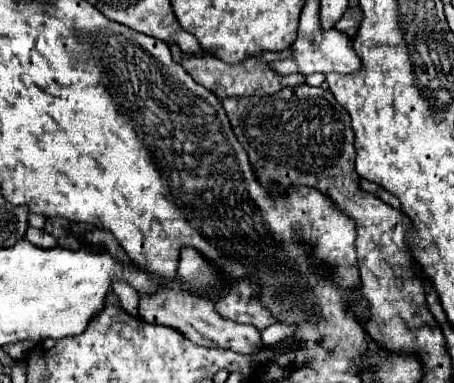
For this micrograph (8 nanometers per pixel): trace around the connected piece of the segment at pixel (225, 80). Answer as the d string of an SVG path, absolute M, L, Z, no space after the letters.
M170 45L172 57L174 61L180 61L182 67L194 77L196 83L204 85L206 89L210 89L216 97L224 99L224 97L250 97L250 95L274 95L284 87L296 87L300 83L304 83L304 75L280 75L276 71L270 69L270 63L276 59L286 59L292 55L292 49L286 49L282 53L262 53L262 57L248 57L246 61L238 63L238 65L230 65L214 55L208 55L206 51L202 51L202 55L188 55L184 51L178 49L178 45Z

